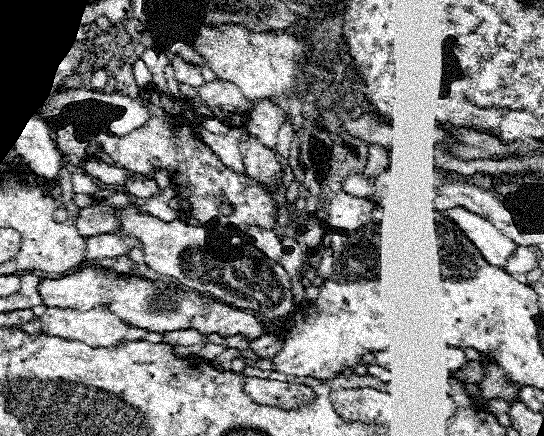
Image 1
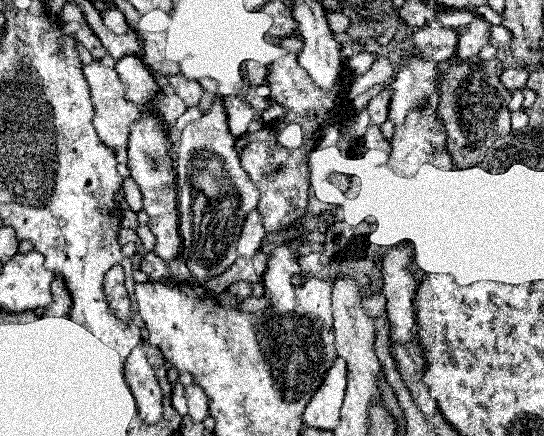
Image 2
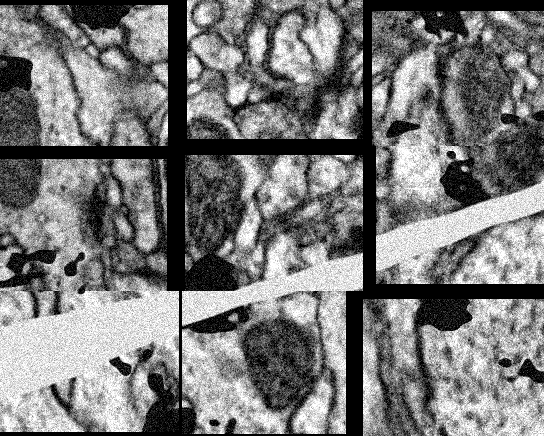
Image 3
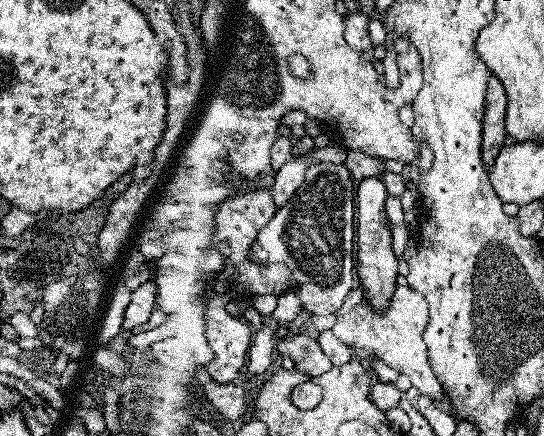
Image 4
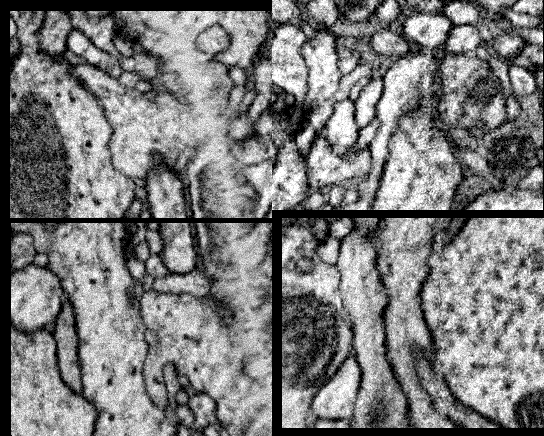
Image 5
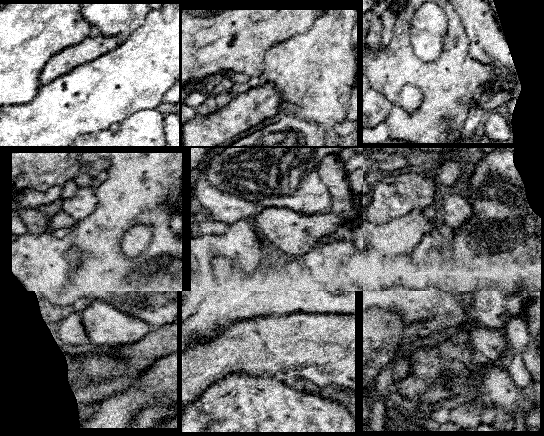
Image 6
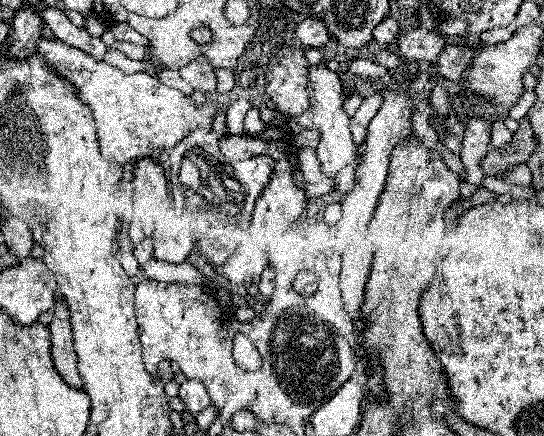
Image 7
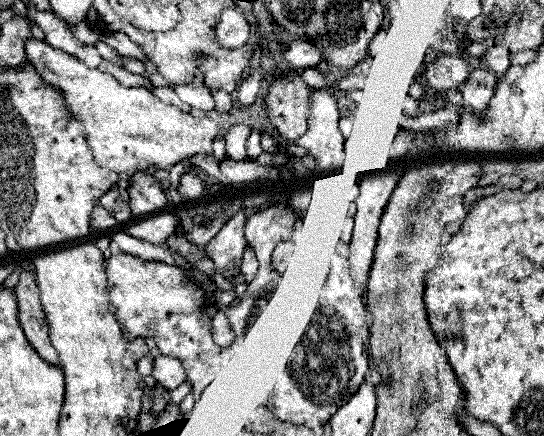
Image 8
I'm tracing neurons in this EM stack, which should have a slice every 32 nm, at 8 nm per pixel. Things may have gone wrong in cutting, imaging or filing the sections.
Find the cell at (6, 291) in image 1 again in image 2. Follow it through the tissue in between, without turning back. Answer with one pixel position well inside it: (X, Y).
(116, 23)

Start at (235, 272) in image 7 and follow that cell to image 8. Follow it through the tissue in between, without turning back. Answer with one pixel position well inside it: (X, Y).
(228, 249)

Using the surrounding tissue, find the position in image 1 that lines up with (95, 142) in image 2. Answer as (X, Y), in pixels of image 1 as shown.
(115, 353)

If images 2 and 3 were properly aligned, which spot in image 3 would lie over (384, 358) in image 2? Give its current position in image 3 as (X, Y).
(387, 382)

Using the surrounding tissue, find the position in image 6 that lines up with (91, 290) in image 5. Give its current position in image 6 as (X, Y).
(143, 58)

